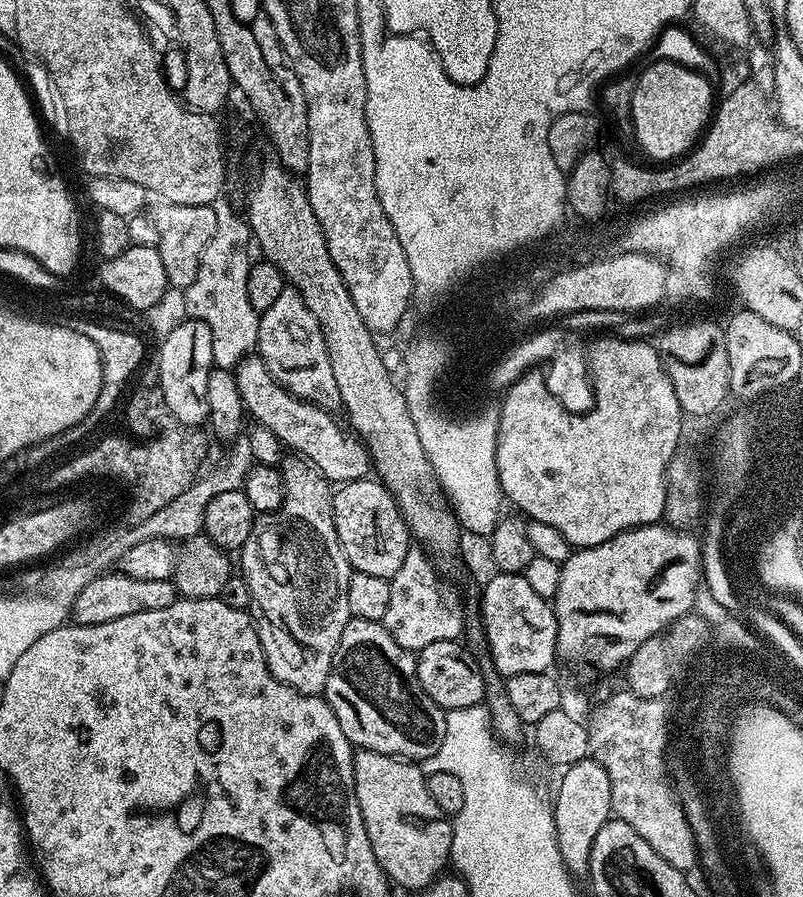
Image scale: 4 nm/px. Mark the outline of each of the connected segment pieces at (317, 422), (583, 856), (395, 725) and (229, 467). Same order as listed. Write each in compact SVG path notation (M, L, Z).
M263 355L244 356L234 368L238 394L245 413L256 419L261 429L273 432L285 449L293 448L297 457L317 468L329 482L362 480L370 472L370 453L359 435L344 432L344 428L324 408L311 404L311 399L287 392L268 372Z
M590 756L579 760L578 763L569 765L563 772L565 774L560 780L558 792L556 796L554 795L553 801L559 852L562 854L564 865L566 865L573 877L587 877L590 872L593 842L597 838L597 834L602 826L610 819L612 814L612 783L610 782L609 775L606 774L605 768Z
M349 619L346 630L342 630L322 696L334 710L342 726L342 734L346 734L357 749L401 756L403 760L413 762L427 762L431 756L438 754L442 738L446 738L446 712L422 688L416 658L417 653L400 646L381 621Z
M241 434L229 443L228 448L231 450L227 458L216 458L212 462L210 460L207 464L202 465L196 471L192 483L183 493L174 498L166 507L154 512L150 517L150 524L152 524L150 534L153 539L184 542L199 535L203 529L203 513L199 510L203 509L204 505L218 494L237 491L241 487L248 467L254 462L250 439L247 435Z

